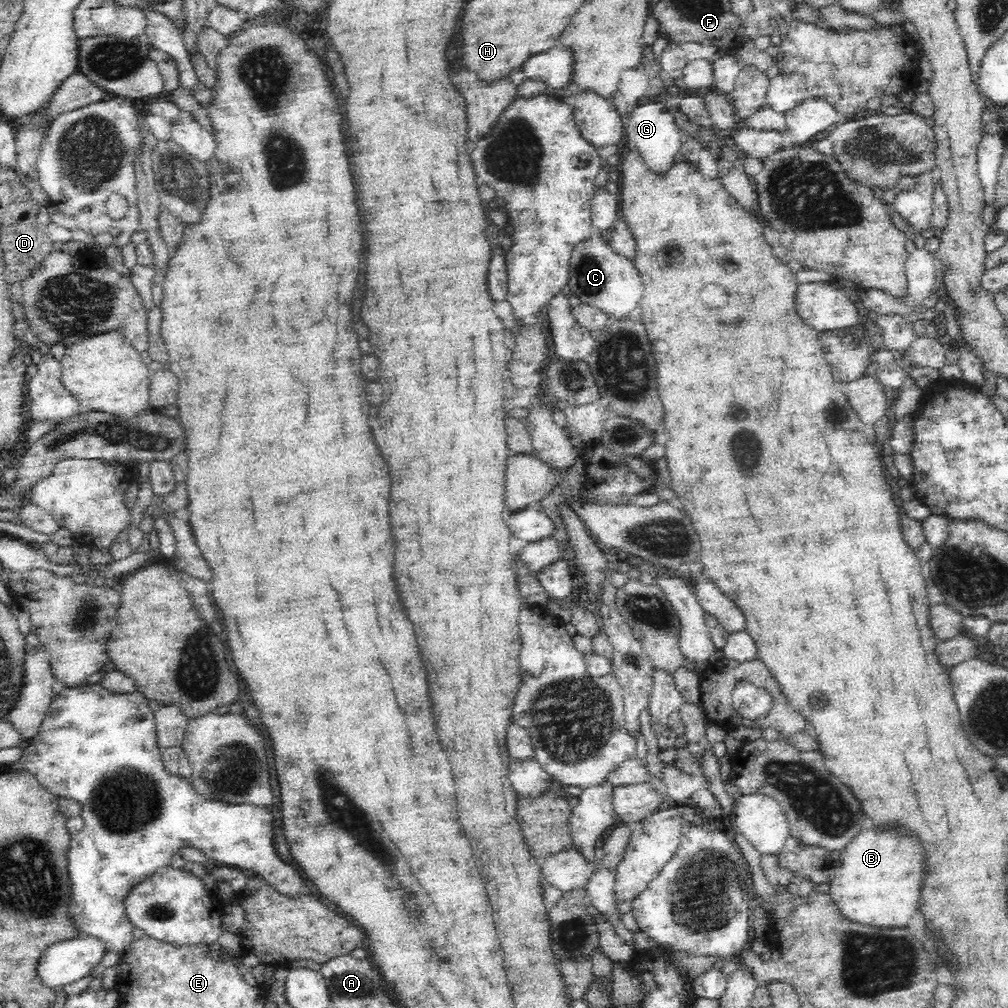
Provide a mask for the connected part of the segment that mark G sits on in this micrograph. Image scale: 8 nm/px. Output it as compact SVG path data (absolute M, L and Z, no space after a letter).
M644 97L636 106L625 122L625 141L623 148L636 151L642 157L643 163L654 175L666 176L672 168L680 148L684 144L681 139L680 128L676 126L674 118L666 110L666 104L660 104L657 98Z

